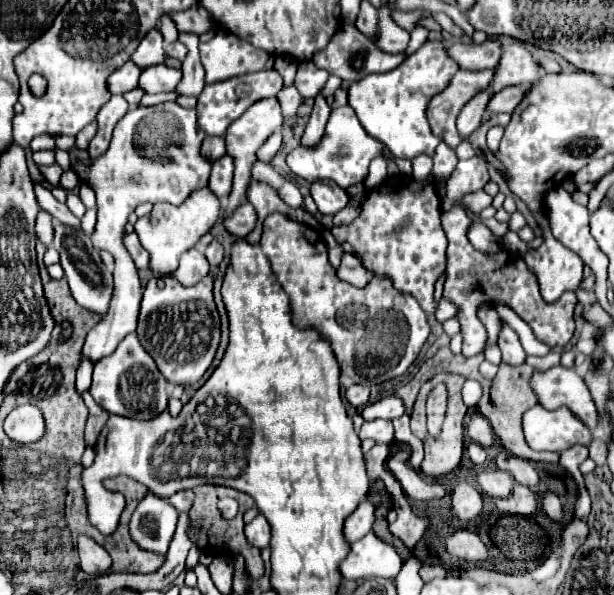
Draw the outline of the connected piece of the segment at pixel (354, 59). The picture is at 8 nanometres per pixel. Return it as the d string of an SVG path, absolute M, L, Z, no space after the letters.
M342 24L336 30L336 36L332 36L332 40L328 42L328 48L316 52L316 56L312 56L312 60L316 60L318 68L326 68L330 74L336 74L346 82L358 82L364 76L374 74L374 72L394 70L396 66L400 66L406 60L406 54L400 52L396 56L390 56L390 52L380 52L376 48L376 44L370 38L366 38L356 26Z

